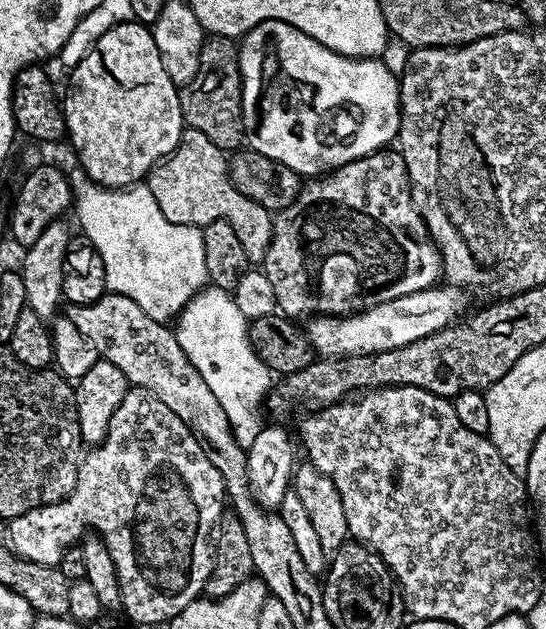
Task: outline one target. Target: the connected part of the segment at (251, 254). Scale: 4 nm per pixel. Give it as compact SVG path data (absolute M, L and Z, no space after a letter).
M190 127L184 128L177 148L147 174L145 183L149 187L149 191L153 191L153 199L157 199L157 207L161 207L161 215L165 215L165 219L169 219L169 223L202 227L214 221L224 221L229 223L229 227L233 227L233 231L237 231L237 239L241 239L241 247L245 247L248 262L261 263L265 259L271 242L272 210L261 207L261 203L257 203L253 199L241 195L241 191L237 191L231 178L228 154L219 149L213 143L213 139L201 135L201 131Z

